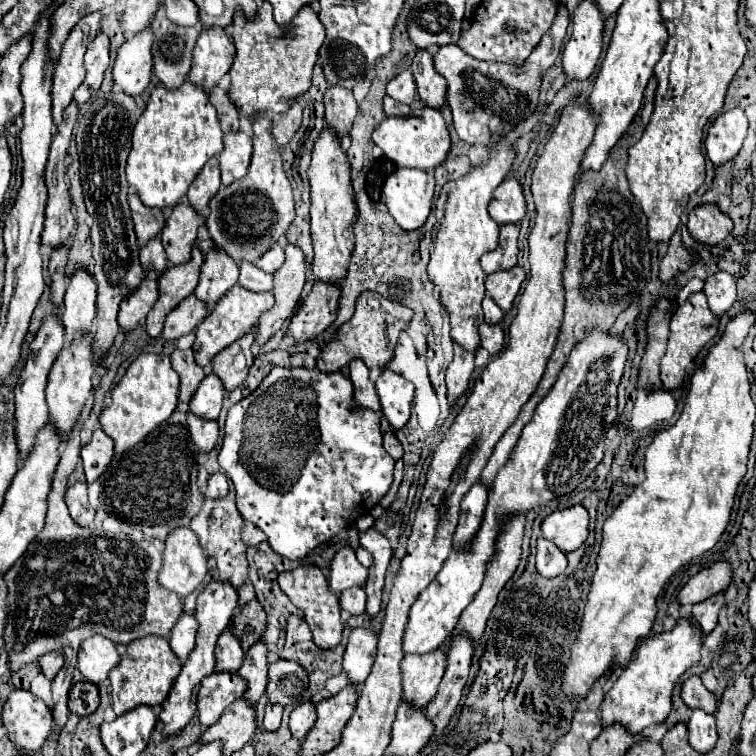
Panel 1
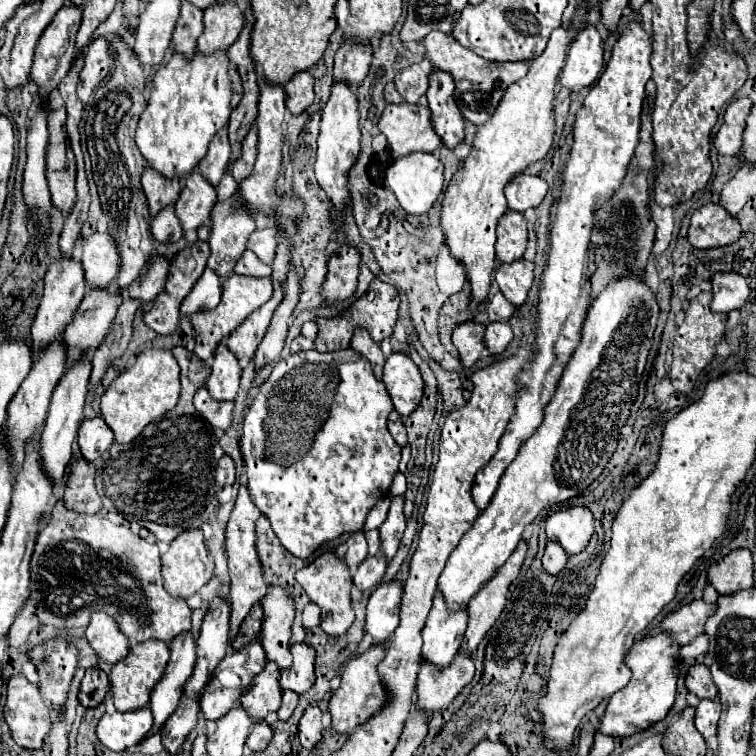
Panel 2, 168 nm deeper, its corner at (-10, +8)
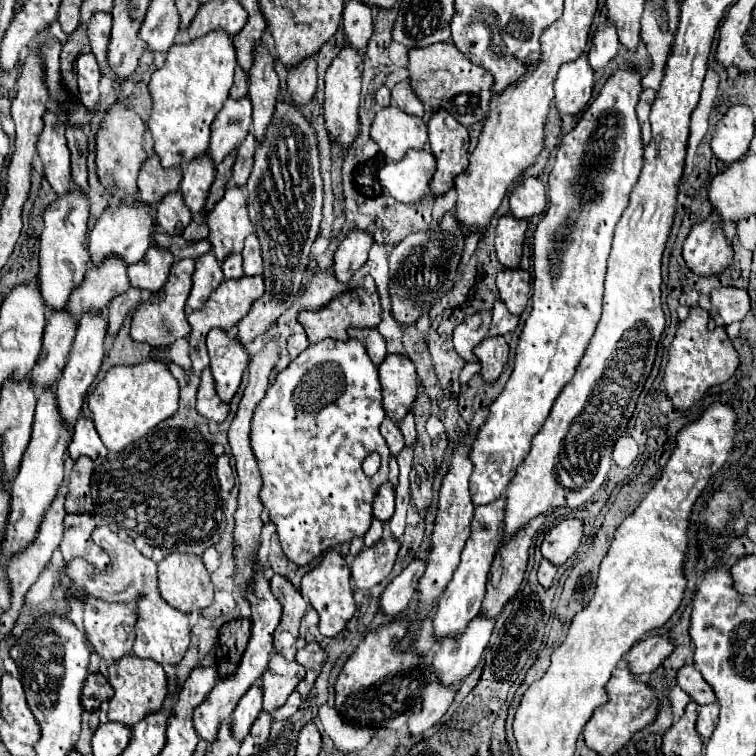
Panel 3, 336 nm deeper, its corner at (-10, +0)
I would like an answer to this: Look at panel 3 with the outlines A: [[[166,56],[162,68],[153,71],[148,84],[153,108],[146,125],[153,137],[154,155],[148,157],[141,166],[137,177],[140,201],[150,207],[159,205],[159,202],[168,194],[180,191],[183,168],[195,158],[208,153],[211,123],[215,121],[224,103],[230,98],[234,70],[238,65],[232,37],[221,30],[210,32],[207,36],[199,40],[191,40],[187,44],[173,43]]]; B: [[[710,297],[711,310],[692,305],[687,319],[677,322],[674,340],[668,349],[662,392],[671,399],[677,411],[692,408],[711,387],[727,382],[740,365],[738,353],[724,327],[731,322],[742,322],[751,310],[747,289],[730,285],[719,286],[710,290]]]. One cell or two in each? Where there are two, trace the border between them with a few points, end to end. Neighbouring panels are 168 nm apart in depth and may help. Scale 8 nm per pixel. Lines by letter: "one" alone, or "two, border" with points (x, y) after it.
A: two, border (154, 155), (164, 167), (180, 166), (182, 168)
B: two, border (708, 311), (709, 319), (707, 326), (709, 328), (715, 326), (723, 327)

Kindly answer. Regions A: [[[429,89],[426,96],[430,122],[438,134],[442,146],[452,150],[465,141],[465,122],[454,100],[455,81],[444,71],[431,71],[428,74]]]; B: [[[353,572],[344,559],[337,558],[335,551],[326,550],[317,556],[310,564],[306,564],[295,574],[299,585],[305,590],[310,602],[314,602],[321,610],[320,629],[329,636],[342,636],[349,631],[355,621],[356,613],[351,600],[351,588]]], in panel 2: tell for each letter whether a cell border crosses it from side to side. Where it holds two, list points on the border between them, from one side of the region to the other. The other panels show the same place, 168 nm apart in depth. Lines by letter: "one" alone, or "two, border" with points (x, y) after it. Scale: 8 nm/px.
A: one
B: one

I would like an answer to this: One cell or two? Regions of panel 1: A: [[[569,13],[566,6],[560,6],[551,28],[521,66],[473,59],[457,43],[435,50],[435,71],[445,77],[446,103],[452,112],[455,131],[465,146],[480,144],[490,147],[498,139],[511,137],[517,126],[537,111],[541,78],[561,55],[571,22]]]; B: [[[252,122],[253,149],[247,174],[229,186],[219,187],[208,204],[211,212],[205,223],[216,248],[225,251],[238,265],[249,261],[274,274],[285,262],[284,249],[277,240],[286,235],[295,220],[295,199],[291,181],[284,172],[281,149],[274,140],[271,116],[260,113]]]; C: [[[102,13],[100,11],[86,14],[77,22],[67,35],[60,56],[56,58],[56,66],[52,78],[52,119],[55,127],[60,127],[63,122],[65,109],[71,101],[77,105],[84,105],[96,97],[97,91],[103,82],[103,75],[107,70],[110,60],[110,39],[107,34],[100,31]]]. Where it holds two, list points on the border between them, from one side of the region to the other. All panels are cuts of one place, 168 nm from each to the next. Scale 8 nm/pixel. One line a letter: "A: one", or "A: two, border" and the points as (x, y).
A: one
B: two, border (277, 244), (272, 245), (255, 263)
C: two, border (100, 31), (87, 45), (84, 52), (85, 75), (73, 92), (74, 100)

